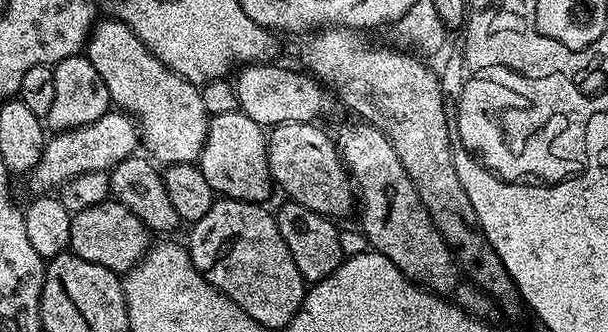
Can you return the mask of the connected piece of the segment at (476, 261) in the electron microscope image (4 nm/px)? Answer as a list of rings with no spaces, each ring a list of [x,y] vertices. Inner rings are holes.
[[[333,26],[320,28],[308,33],[303,42],[303,51],[299,58],[302,65],[332,95],[335,94],[352,110],[352,115],[358,116],[362,121],[375,126],[393,144],[393,152],[405,164],[405,172],[409,172],[409,180],[413,180],[413,188],[417,188],[417,196],[421,196],[421,204],[425,204],[425,212],[433,216],[433,224],[437,224],[437,232],[445,236],[445,240],[455,253],[455,260],[460,271],[465,275],[466,281],[472,282],[481,288],[490,298],[507,314],[515,314],[521,310],[519,289],[515,281],[505,272],[505,264],[501,264],[501,256],[493,252],[481,224],[477,220],[477,212],[473,212],[473,204],[469,195],[465,193],[465,184],[457,177],[457,168],[453,168],[453,139],[449,136],[449,119],[443,103],[443,89],[439,83],[439,74],[426,66],[422,57],[408,52],[394,45],[363,46],[364,35],[358,30],[346,26]]]

